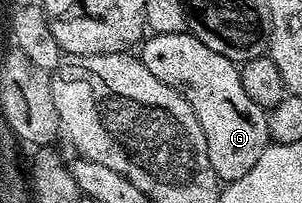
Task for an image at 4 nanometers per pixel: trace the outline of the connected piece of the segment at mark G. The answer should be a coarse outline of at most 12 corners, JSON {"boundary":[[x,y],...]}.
{"boundary":[[188,31],[144,38],[139,60],[187,99],[218,179],[271,144],[240,68]]}

